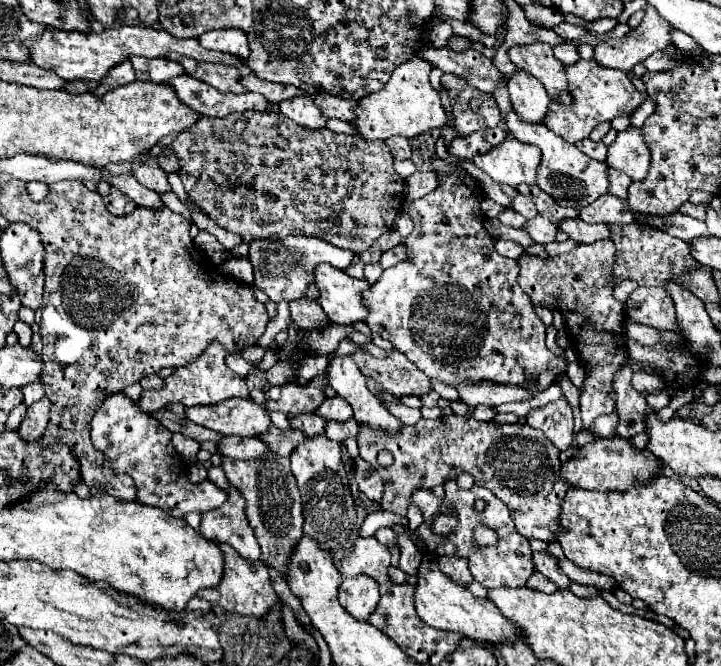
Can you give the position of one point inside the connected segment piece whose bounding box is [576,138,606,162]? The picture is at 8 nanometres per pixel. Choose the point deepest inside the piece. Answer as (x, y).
(597, 150)

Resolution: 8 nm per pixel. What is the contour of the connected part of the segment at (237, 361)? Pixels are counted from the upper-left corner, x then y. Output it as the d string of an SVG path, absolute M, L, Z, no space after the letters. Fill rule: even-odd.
M236 354L236 356L226 356L226 366L232 370L232 372L236 372L238 376L246 376L250 370L254 370L256 366L252 366L252 364L248 364L240 354Z

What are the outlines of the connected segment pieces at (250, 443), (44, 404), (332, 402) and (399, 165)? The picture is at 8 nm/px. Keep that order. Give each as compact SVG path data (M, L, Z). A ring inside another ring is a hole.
M222 436L218 440L218 452L222 456L232 456L234 460L248 460L248 458L260 458L268 452L266 444L260 438L240 438L240 436Z
M46 396L40 402L28 406L26 416L18 428L18 434L22 436L22 440L36 442L38 438L42 438L42 432L48 424L48 408L50 408L50 400Z
M340 396L334 398L326 398L318 408L316 414L324 420L336 420L336 422L346 422L352 418L352 408L348 408L348 404L344 404L344 400L340 400Z
M409 159L400 162L399 160L395 160L394 169L402 179L406 179L416 171L416 166Z

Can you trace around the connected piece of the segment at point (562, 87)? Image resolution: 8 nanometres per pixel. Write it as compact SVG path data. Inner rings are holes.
M534 42L526 46L512 46L508 50L508 58L512 60L516 68L526 70L532 76L536 76L544 84L552 100L560 100L568 104L568 92L566 92L568 82L566 82L562 64L552 54L550 44Z

